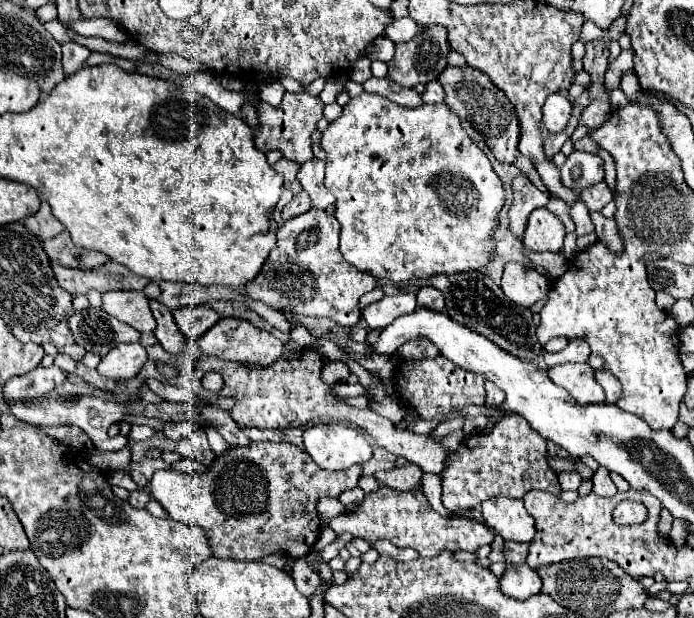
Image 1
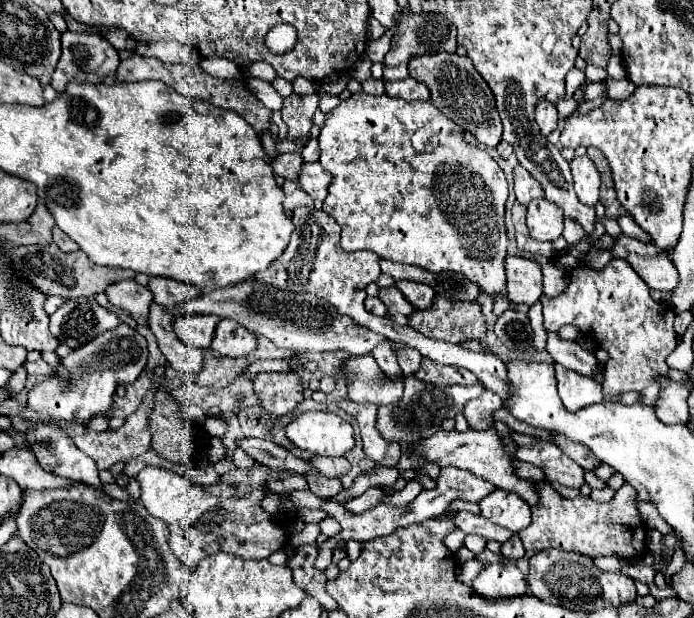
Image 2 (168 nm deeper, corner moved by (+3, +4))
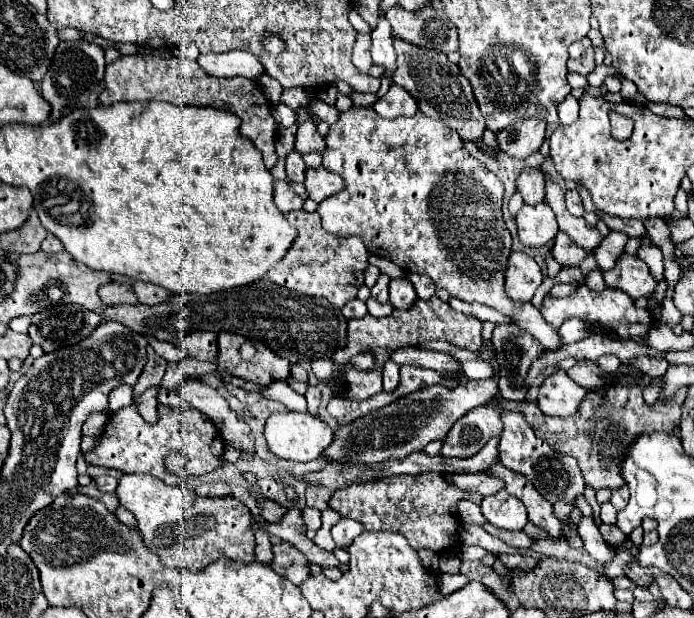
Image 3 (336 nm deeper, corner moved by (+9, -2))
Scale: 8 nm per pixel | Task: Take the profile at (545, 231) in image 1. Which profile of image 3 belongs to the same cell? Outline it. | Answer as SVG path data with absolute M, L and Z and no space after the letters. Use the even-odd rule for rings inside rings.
M546 203L524 205L516 215L518 237L528 247L542 247L558 233L554 211Z

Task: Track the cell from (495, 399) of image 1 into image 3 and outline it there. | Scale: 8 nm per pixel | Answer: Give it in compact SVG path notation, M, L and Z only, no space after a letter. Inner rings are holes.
M480 405L478 409L468 411L456 425L450 429L444 445L440 449L442 457L472 457L478 453L488 439L500 437L502 421L500 415L490 405Z

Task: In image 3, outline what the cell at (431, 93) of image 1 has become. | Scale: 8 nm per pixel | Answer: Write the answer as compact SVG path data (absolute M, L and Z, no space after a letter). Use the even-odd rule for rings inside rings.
M392 83L388 93L374 103L374 111L384 119L394 119L394 117L402 117L402 115L410 117L418 111L418 105L406 89Z

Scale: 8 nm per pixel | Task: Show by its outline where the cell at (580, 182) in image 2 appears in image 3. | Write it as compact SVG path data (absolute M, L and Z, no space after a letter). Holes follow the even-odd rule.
M576 189L566 191L566 207L568 207L568 211L570 211L572 215L582 217L584 207L582 207L582 199L580 199L580 195L578 195L578 191L576 191Z

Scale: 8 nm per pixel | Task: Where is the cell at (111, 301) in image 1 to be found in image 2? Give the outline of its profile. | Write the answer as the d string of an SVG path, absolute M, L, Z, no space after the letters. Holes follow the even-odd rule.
M134 279L130 281L118 281L106 287L106 295L112 305L126 309L138 325L146 325L148 307L152 303L152 293L148 287L138 285Z

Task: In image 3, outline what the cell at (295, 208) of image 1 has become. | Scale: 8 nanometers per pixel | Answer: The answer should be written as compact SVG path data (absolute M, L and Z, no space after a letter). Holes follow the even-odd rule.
M276 181L276 183L274 183L274 203L276 203L276 207L278 207L284 215L290 213L290 211L294 211L294 209L302 209L302 205L304 205L302 197L296 195L296 193L290 189L288 181Z

